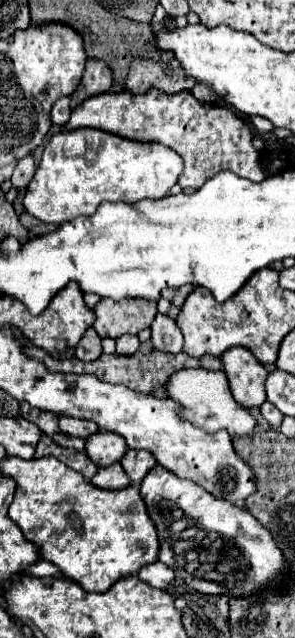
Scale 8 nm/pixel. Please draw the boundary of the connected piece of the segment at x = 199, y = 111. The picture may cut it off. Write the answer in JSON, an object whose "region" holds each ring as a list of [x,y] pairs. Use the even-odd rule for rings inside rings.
{"region":[[[151,88],[145,94],[129,94],[121,90],[91,96],[73,108],[71,118],[63,128],[75,130],[83,126],[99,128],[139,142],[161,142],[173,148],[185,160],[185,170],[177,182],[181,188],[197,190],[221,170],[231,170],[237,176],[253,182],[265,180],[261,156],[251,144],[253,134],[249,126],[231,108],[203,104],[187,90],[167,94],[163,90]]]}

